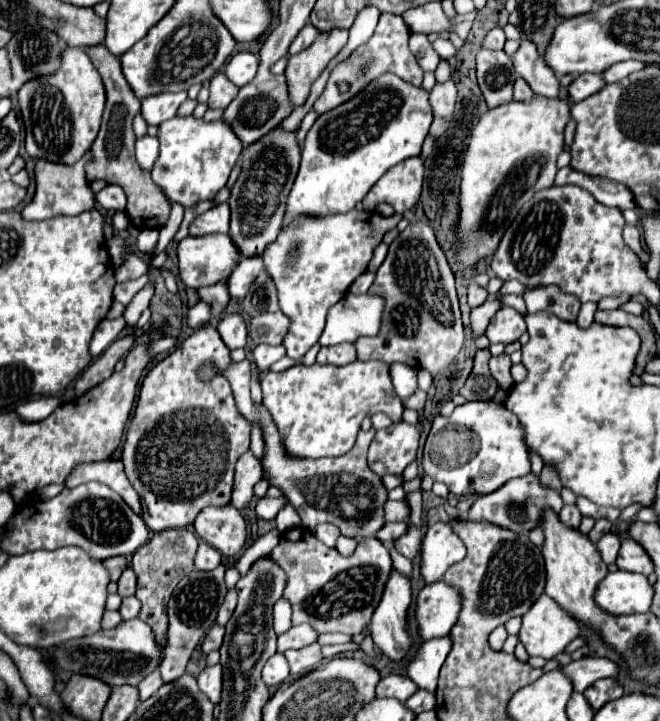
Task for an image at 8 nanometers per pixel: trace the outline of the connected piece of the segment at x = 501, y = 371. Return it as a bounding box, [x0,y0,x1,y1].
[490,354,514,390]

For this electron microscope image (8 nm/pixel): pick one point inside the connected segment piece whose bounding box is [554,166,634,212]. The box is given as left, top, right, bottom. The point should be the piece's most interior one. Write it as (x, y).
(611, 193)

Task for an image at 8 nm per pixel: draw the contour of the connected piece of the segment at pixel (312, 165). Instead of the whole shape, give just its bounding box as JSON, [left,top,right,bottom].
[282,74,430,228]

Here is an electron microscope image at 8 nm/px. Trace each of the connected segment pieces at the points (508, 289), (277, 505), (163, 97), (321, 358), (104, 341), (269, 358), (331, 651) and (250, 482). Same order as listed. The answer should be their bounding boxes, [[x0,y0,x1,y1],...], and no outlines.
[[497,280,526,299],[254,496,286,520],[142,92,188,126],[318,344,356,366],[90,316,126,358],[254,344,286,372],[321,643,359,660],[232,450,262,508]]

